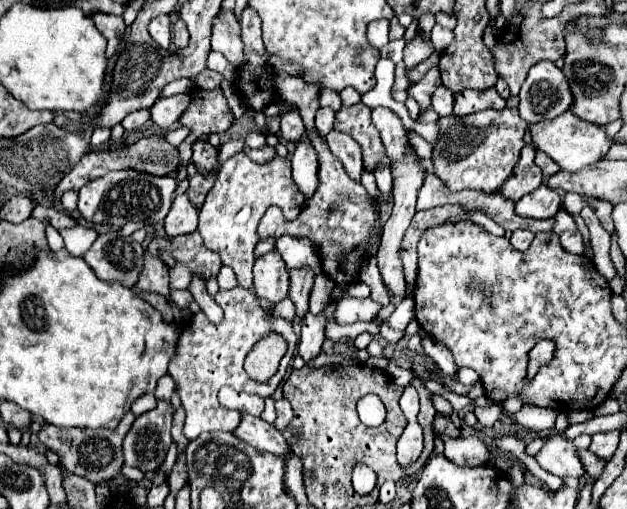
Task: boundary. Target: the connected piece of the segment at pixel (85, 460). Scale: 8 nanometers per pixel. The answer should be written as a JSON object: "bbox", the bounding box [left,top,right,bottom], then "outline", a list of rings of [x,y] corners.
{"bbox":[39,411,135,483],"outline":[[[127,411],[127,415],[121,419],[121,423],[115,429],[59,429],[53,425],[45,425],[39,433],[39,439],[59,455],[61,465],[79,477],[85,477],[93,483],[103,483],[113,479],[115,475],[121,473],[123,465],[123,453],[121,453],[121,443],[125,433],[129,431],[131,423],[135,421],[135,415]]]}

